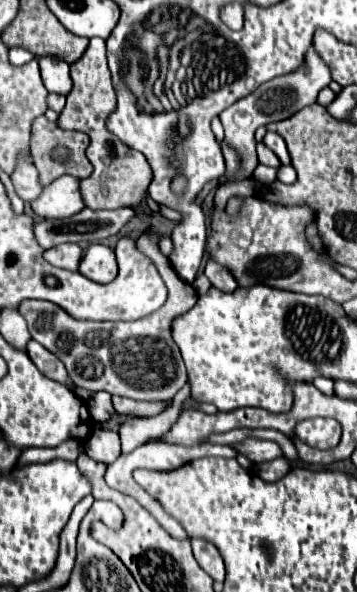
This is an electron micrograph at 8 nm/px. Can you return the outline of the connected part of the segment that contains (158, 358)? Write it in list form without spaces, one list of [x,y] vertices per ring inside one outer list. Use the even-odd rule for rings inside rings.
[[[148,235],[138,237],[136,247],[156,265],[168,287],[168,299],[156,313],[128,323],[82,321],[68,315],[62,307],[40,299],[22,301],[18,305],[18,313],[26,319],[32,339],[44,345],[66,365],[74,385],[90,391],[108,391],[112,395],[122,395],[136,401],[172,401],[174,395],[186,385],[186,367],[180,349],[170,335],[170,323],[178,315],[192,309],[198,295],[192,285],[176,275],[168,257],[160,253],[158,243],[152,243]]]

